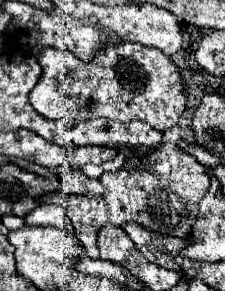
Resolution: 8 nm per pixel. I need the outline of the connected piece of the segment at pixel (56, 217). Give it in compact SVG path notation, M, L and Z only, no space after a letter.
M57 204L37 206L25 216L25 224L27 226L57 226L57 228L63 228L65 232L73 232L73 228L69 228L69 218L65 210Z

